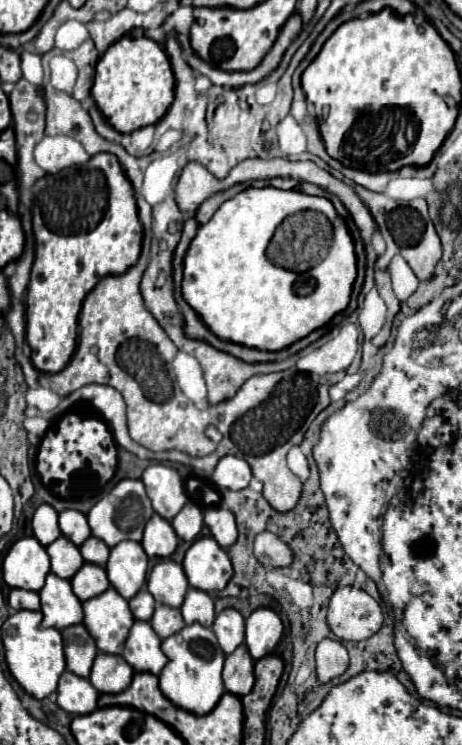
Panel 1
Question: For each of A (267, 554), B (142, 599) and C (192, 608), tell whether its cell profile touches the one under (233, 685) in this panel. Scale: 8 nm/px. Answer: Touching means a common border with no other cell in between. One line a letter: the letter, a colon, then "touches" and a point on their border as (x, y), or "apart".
A: apart
B: apart
C: apart

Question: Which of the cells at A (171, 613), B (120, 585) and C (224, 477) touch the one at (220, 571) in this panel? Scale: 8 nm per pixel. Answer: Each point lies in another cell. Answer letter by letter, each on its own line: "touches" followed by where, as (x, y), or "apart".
A: apart
B: apart
C: apart

